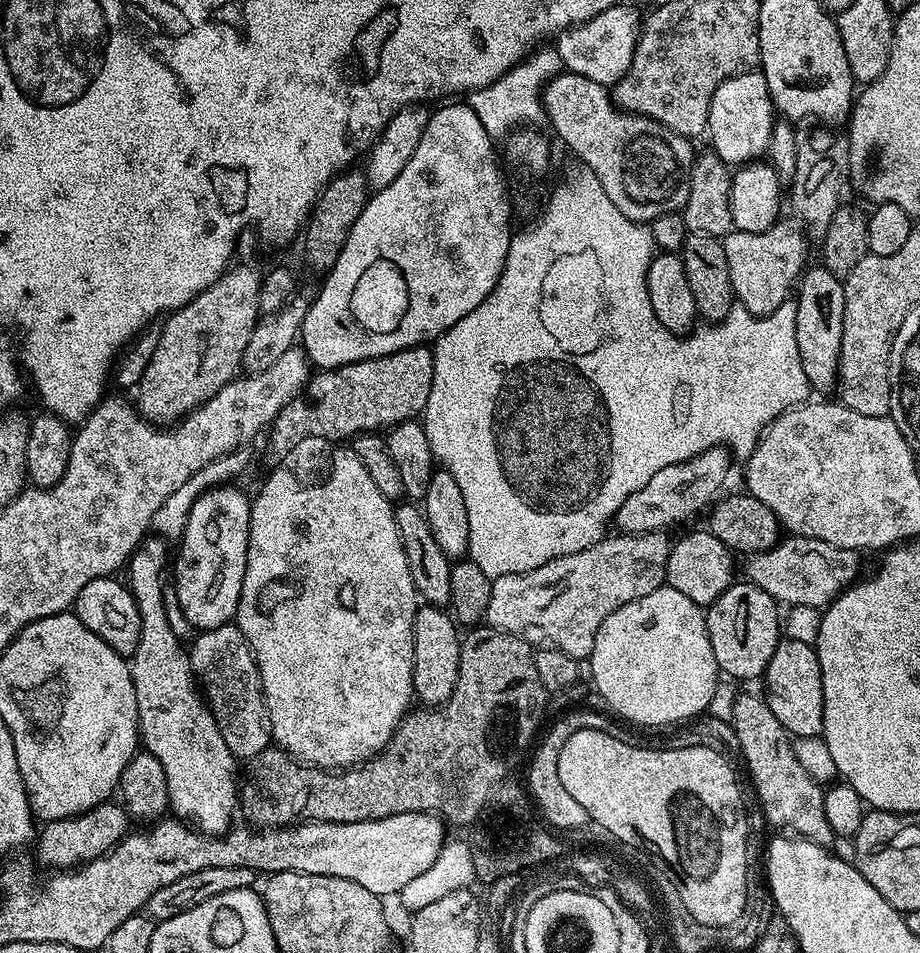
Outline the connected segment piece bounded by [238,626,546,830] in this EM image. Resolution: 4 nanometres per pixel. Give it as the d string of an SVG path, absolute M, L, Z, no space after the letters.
M476 626L471 629L469 636L465 635L460 641L460 669L458 670L458 682L454 686L454 694L436 708L427 706L417 707L409 711L404 719L396 727L396 733L392 736L392 742L373 756L371 760L365 760L362 766L353 766L347 770L325 770L323 768L314 768L310 764L303 763L295 756L289 756L282 748L269 746L261 750L254 759L247 761L246 768L248 773L243 773L242 783L238 788L238 804L242 809L249 825L255 826L260 830L275 830L278 828L287 828L294 824L305 822L366 822L367 820L381 820L390 818L394 814L410 814L411 812L430 812L443 818L449 825L465 824L471 826L476 823L476 817L479 816L486 802L490 798L491 790L501 781L504 776L513 771L511 769L520 760L520 755L528 748L528 743L532 740L532 735L536 732L536 727L540 724L540 715L544 712L544 699L546 693L542 686L542 678L538 678L538 669L534 666L534 648L521 638L509 632L503 632L497 628L487 626Z

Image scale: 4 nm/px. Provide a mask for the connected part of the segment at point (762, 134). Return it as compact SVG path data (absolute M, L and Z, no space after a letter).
M763 71L739 72L726 78L708 107L707 139L712 139L711 151L729 166L742 166L756 162L767 153L770 134L774 123L774 109L770 90L766 86Z

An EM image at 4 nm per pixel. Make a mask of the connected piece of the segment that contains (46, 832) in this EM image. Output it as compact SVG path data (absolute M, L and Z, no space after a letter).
M105 802L86 810L80 816L49 820L39 829L35 859L48 870L71 870L90 860L97 860L124 839L130 828L130 817L123 803Z

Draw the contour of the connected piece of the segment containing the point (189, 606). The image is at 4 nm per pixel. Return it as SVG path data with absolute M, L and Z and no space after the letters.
M217 486L202 493L190 510L184 533L178 537L180 553L175 553L170 580L176 583L174 598L182 614L196 630L229 623L238 610L246 574L252 506L249 493L232 487L236 486Z

